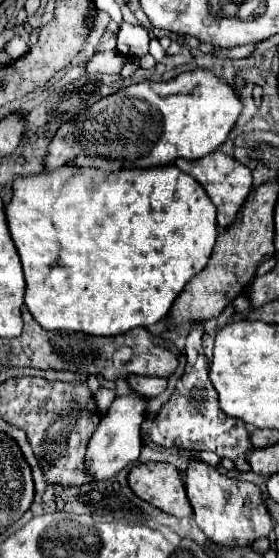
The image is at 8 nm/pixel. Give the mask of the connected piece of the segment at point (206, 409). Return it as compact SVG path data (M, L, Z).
M193 323L193 329L187 337L187 347L185 347L185 353L187 353L185 371L179 377L171 399L159 409L159 413L153 419L145 417L141 425L141 435L161 447L173 447L173 449L191 447L199 451L215 451L219 457L231 459L237 471L249 471L251 467L247 463L247 453L253 451L249 433L243 421L225 417L225 413L221 413L217 405L217 391L213 389L209 375L207 375L209 359L203 353L201 337L203 337L203 325Z

